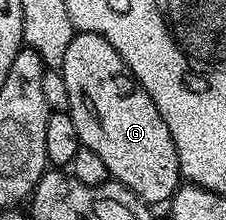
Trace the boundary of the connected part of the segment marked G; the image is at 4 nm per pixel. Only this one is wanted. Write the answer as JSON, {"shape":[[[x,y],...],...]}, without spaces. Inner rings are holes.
{"shape":[[[78,32],[69,41],[69,49],[65,49],[61,74],[65,81],[67,110],[73,117],[73,125],[77,125],[80,144],[93,149],[93,153],[97,153],[97,157],[105,161],[108,176],[114,182],[125,185],[130,191],[137,193],[137,197],[141,197],[144,203],[166,204],[181,186],[177,149],[173,145],[169,125],[165,125],[165,117],[161,117],[157,105],[153,105],[153,97],[145,93],[131,68],[125,65],[121,53],[117,53],[117,49],[113,49],[113,45],[109,45],[109,41],[105,41],[105,37],[97,33]]]}

